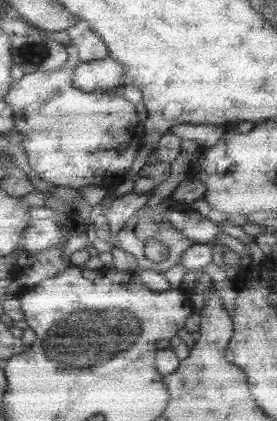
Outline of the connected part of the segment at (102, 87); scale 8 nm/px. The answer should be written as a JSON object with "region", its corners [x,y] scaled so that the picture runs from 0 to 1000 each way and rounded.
{"region":[[[401,135],[375,138],[372,143],[329,143],[321,147],[285,147],[267,162],[264,195],[267,202],[296,216],[314,221],[379,221],[412,214],[448,200],[458,176],[448,157],[422,143]]]}

